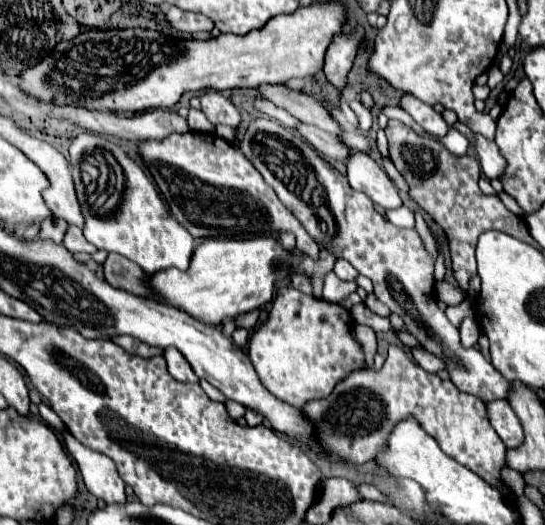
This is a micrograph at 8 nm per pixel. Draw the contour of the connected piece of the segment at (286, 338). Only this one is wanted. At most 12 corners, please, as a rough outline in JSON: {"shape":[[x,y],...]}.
{"shape":[[283,286],[247,352],[301,408],[365,368],[351,312]]}

